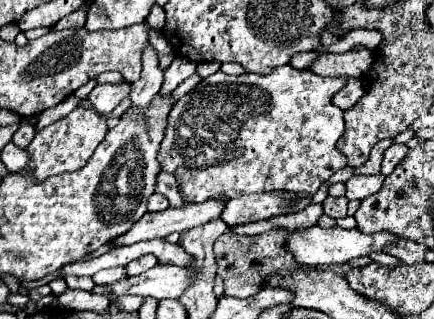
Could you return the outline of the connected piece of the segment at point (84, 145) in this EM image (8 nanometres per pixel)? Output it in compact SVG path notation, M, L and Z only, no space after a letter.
M75 109L57 123L35 133L33 141L27 145L27 151L31 153L31 161L27 163L25 169L35 171L37 179L47 179L63 171L77 171L89 161L97 145L103 141L105 133L107 133L107 123L103 117L87 109Z

